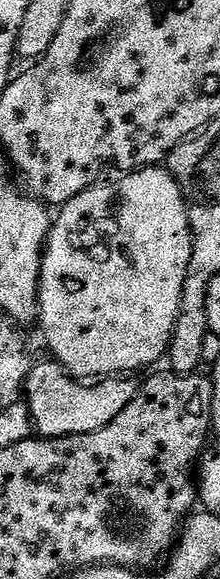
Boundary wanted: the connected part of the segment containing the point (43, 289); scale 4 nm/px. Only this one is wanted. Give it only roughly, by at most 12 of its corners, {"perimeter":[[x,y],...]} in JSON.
{"perimeter":[[165,166],[61,204],[38,318],[79,381],[163,362],[194,230]]}

